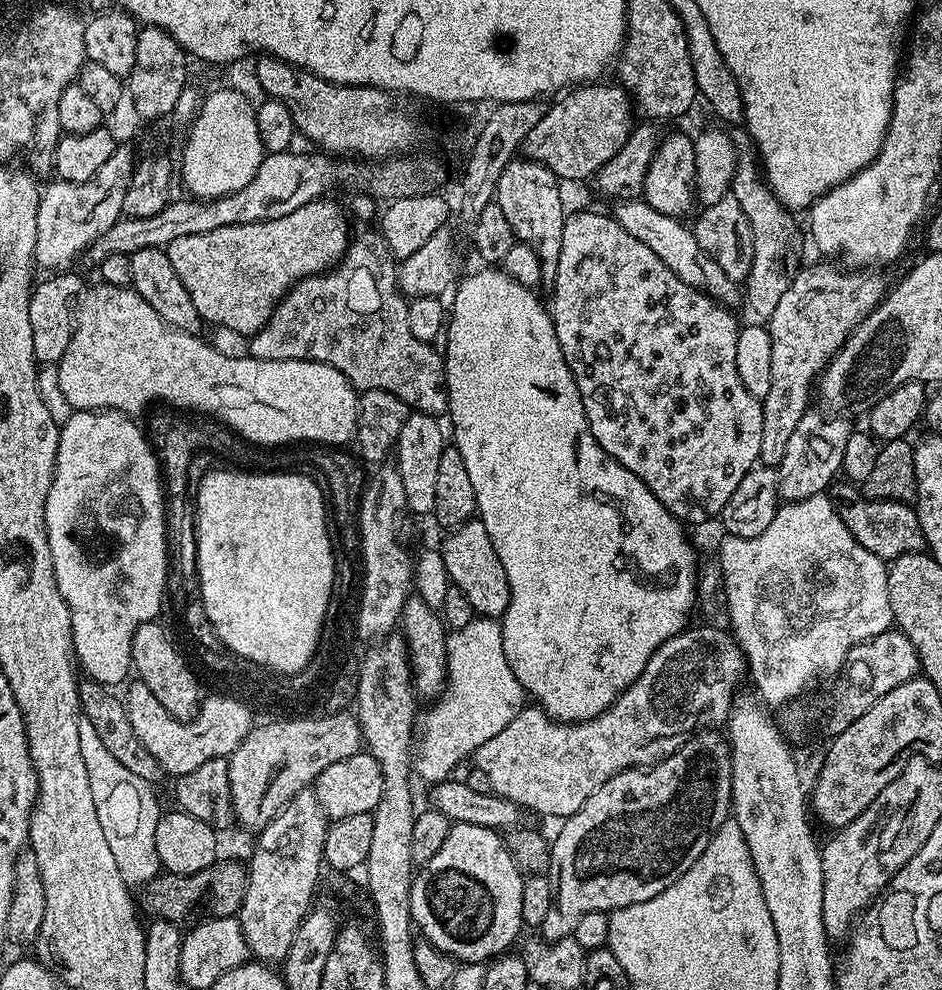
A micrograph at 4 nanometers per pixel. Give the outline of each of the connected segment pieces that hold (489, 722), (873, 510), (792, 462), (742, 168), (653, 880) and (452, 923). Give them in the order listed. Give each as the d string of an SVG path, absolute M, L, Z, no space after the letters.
M474 618L461 629L449 631L444 654L446 683L424 722L424 738L418 744L418 772L421 777L432 776L428 782L432 786L448 780L464 758L471 757L482 742L494 738L526 702L524 688L506 662L500 625L495 619Z
M851 482L833 483L830 495L834 510L838 518L842 518L846 530L850 530L853 538L866 546L866 550L870 550L870 554L874 554L879 560L891 562L900 555L925 551L922 526L916 517L915 507L899 504L896 500L870 500Z
M809 414L798 422L798 430L794 430L786 445L786 454L778 465L781 501L805 500L819 492L827 493L833 481L841 475L842 454L846 451L846 442L850 439L854 424L840 416L843 415L832 414L829 420L823 420L820 416Z
M733 129L730 135L732 144L736 148L737 167L732 183L729 185L729 191L736 197L736 201L748 218L753 240L751 270L745 278L742 294L745 305L748 304L749 308L757 315L755 317L767 320L772 316L779 299L786 292L786 286L790 279L789 275L784 272L782 258L787 244L796 234L796 222L793 218L795 215L785 208L784 204L761 180L760 170L753 156L754 145L747 129Z
M705 730L697 735L689 736L684 744L674 754L670 754L664 760L646 768L628 768L625 772L614 774L614 778L607 780L605 784L598 790L594 790L594 794L590 794L590 798L586 798L586 802L582 805L573 816L567 817L563 821L564 824L557 834L556 840L551 841L552 862L551 871L556 871L554 875L554 912L558 917L574 922L582 914L590 914L591 912L603 912L611 914L617 908L625 908L626 906L634 906L638 902L646 902L650 898L654 898L658 894L662 894L662 890L666 890L675 882L682 874L686 874L686 870L690 870L690 866L694 866L694 862L698 862L698 858L706 850L706 846L712 841L712 835L721 828L724 821L729 819L730 805L732 802L732 753L730 745L723 735L719 736L719 731Z
M453 823L438 852L412 877L413 925L425 941L460 962L484 962L511 949L522 929L525 877L496 836L490 828Z

